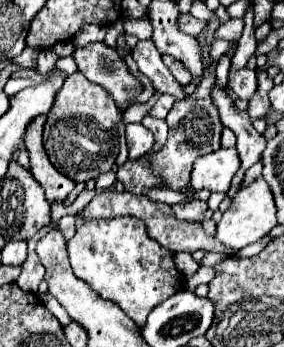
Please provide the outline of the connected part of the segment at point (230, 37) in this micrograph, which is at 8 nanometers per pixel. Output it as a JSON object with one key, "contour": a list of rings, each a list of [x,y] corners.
{"contour":[[[230,19],[226,25],[218,27],[214,31],[214,39],[224,39],[224,41],[238,41],[244,29],[244,19]]]}

